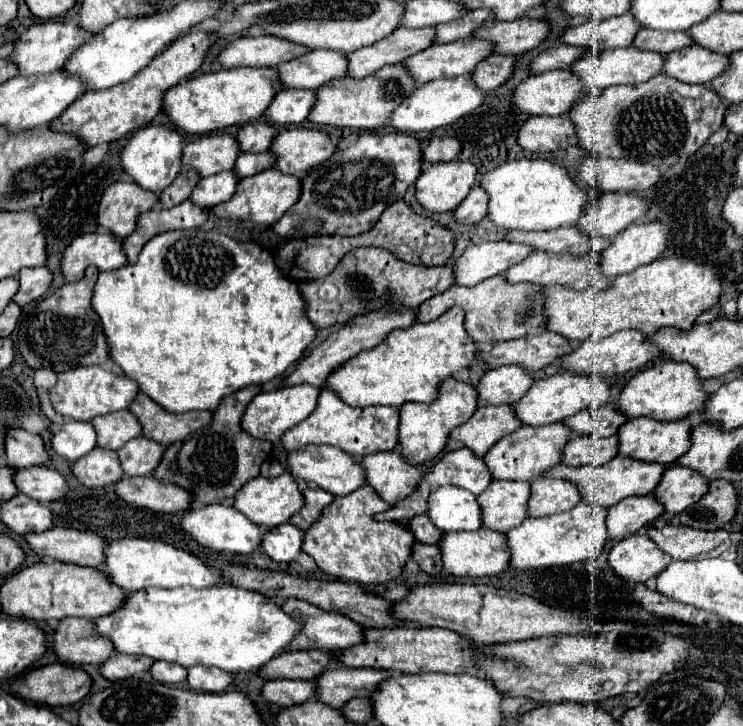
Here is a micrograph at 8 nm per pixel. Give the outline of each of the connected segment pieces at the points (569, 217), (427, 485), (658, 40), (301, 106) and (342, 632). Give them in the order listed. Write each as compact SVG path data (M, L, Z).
M549 159L507 161L501 167L485 173L479 183L489 193L489 219L503 229L551 231L569 227L583 217L587 203L599 199L597 189L587 191L579 187L561 163Z
M467 447L457 449L457 451L449 451L449 453L445 453L445 455L441 457L441 461L437 461L435 467L431 467L431 469L427 471L427 475L423 477L423 481L419 483L419 487L417 487L417 491L415 491L413 495L409 495L409 497L407 497L405 501L401 501L401 503L393 505L389 511L375 515L375 519L379 519L379 521L385 521L385 519L387 519L387 521L400 522L403 519L411 519L427 511L427 495L431 495L431 491L435 491L437 487L455 485L455 487L463 487L463 489L467 489L467 491L479 495L481 491L485 491L485 489L489 487L491 481L493 481L493 477L491 477L491 473L489 473L489 469L487 469L483 457L477 457L477 455L475 455L471 449L467 449Z
M643 27L633 41L633 45L637 49L657 51L663 55L681 49L679 43L681 43L681 47L687 47L687 45L693 45L695 41L691 39L691 35L687 31L651 31L647 27Z
M317 89L281 91L265 111L265 117L275 125L299 125L315 105L315 93Z
M287 599L281 609L291 615L293 619L297 619L301 625L303 625L303 631L299 633L299 639L295 639L291 643L291 649L293 651L299 651L299 649L321 649L321 651L343 651L355 643L361 643L363 641L363 631L365 627L355 623L353 619L349 619L347 615L341 615L341 613L331 613L331 611L323 611L307 601L301 601L301 599Z

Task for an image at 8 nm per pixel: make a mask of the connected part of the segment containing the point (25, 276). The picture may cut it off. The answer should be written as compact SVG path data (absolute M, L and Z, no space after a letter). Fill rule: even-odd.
M33 267L21 271L17 279L21 283L21 289L13 297L13 301L19 305L29 305L47 293L47 289L53 283L53 273L47 267Z

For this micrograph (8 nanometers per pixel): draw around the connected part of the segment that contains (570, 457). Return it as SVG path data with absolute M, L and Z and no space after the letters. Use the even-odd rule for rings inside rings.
M575 437L567 443L563 463L581 467L581 465L603 465L611 461L619 451L619 439L607 437L607 439L587 439L587 437ZM607 443L609 443L609 455L607 455Z

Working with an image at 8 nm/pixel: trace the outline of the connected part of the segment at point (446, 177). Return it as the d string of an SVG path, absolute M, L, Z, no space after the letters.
M471 161L433 163L415 181L417 201L431 213L453 211L475 185L477 165Z

